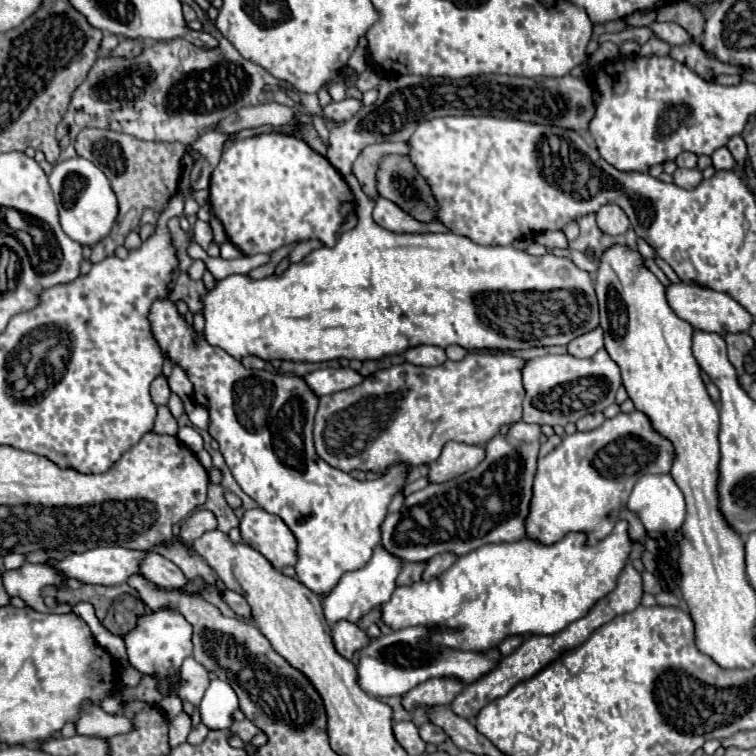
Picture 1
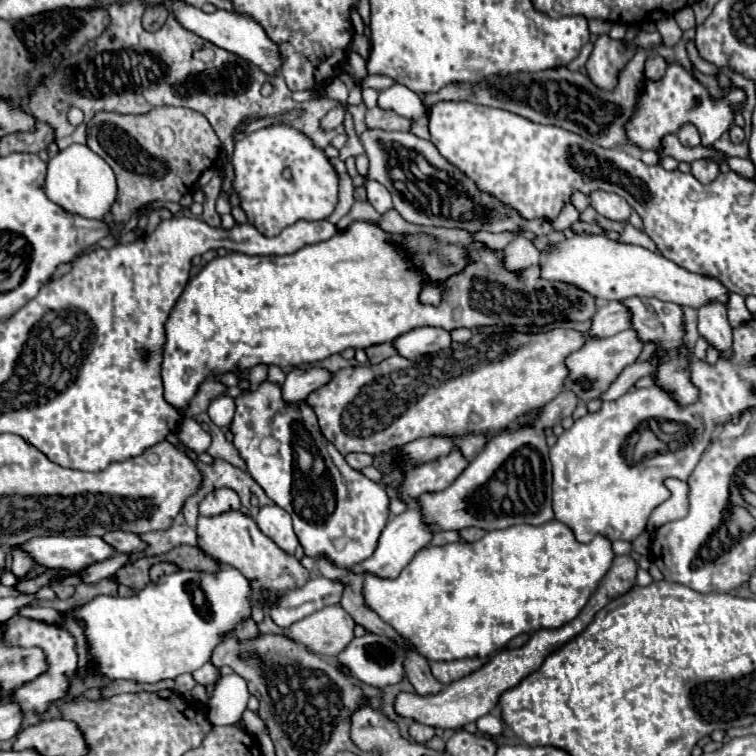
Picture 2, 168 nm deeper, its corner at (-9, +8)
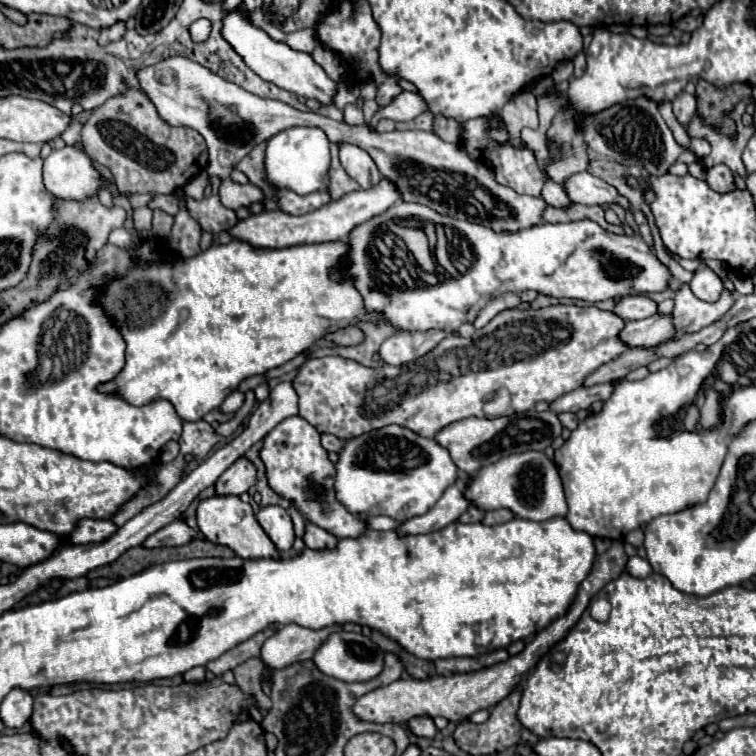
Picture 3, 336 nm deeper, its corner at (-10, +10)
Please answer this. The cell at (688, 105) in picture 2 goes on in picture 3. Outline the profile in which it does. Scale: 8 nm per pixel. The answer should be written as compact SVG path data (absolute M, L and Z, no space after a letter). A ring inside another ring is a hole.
M694 138L692 144L690 144L690 152L700 160L704 156L710 154L710 144L706 140L700 140L700 138Z

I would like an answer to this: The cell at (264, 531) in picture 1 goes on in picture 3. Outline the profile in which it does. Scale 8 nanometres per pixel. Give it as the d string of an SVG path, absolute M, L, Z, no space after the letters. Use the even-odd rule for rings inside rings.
M264 506L256 514L256 520L262 526L262 530L268 534L268 538L274 542L274 546L282 554L290 554L294 542L294 528L288 512L280 506Z

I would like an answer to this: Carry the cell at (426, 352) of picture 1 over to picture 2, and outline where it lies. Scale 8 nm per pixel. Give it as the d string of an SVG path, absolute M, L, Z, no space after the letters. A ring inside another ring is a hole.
M423 326L423 328L415 328L403 336L399 336L393 346L397 348L397 352L409 360L415 360L417 356L425 356L425 354L435 354L443 348L451 346L451 336L449 332L445 332L443 328L431 328L431 326Z

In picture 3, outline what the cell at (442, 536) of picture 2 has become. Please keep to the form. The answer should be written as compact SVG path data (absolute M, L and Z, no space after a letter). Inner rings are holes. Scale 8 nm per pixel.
M470 506L462 516L460 516L460 522L464 522L464 524L470 524L470 522L480 522L482 518L484 518L484 510L482 508L478 508L478 506Z

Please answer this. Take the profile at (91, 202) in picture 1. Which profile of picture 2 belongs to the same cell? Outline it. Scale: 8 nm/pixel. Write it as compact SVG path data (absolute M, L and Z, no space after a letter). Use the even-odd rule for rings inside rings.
M71 144L49 160L45 192L51 202L59 204L71 214L79 214L91 220L103 220L117 198L117 184L111 166L101 156L97 156L85 144Z

